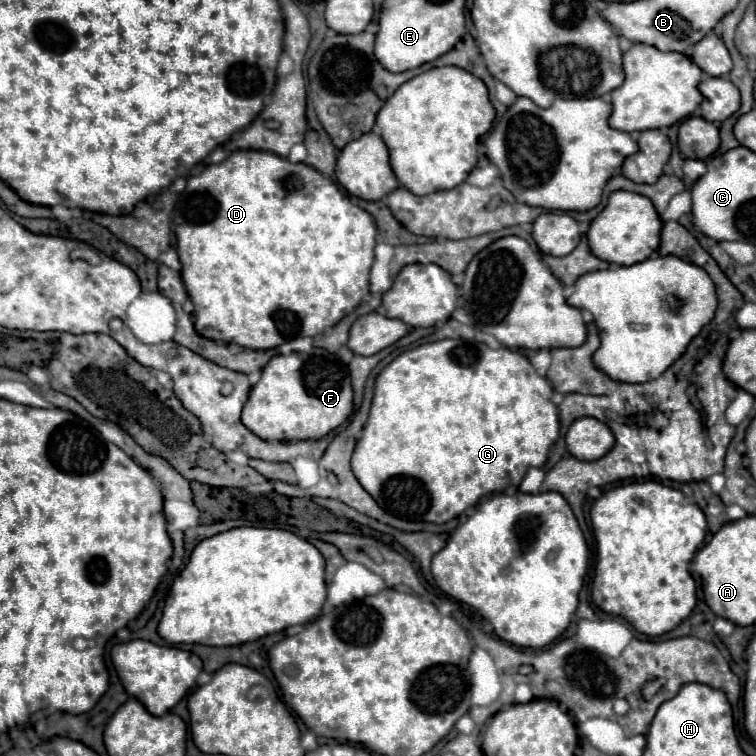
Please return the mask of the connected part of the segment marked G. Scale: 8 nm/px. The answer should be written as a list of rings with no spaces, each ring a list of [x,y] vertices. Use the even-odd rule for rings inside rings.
[[[466,340],[422,344],[394,358],[376,378],[370,416],[352,454],[352,472],[364,490],[376,498],[378,506],[392,516],[444,524],[474,506],[484,494],[518,486],[528,468],[544,466],[560,428],[558,410],[550,396],[550,382],[536,374],[520,352],[510,348],[494,350],[482,342],[474,344]],[[404,390],[420,390],[420,394],[428,394],[428,390],[452,390],[452,394],[436,394],[424,406],[412,402],[412,410],[404,410]]]

